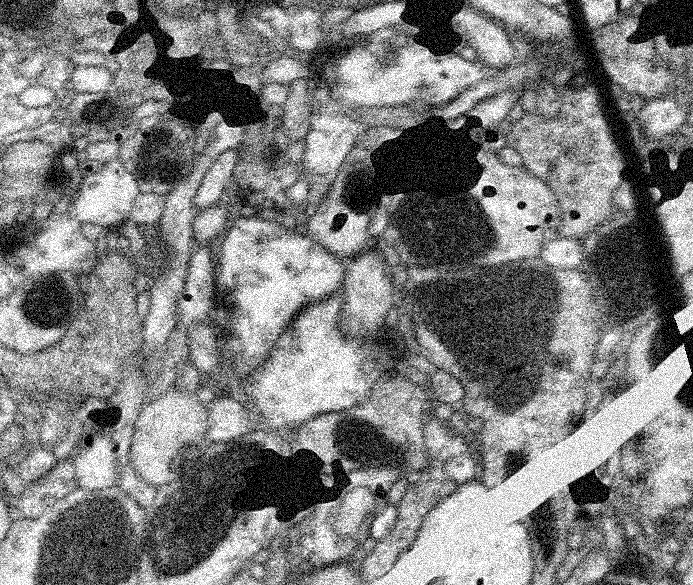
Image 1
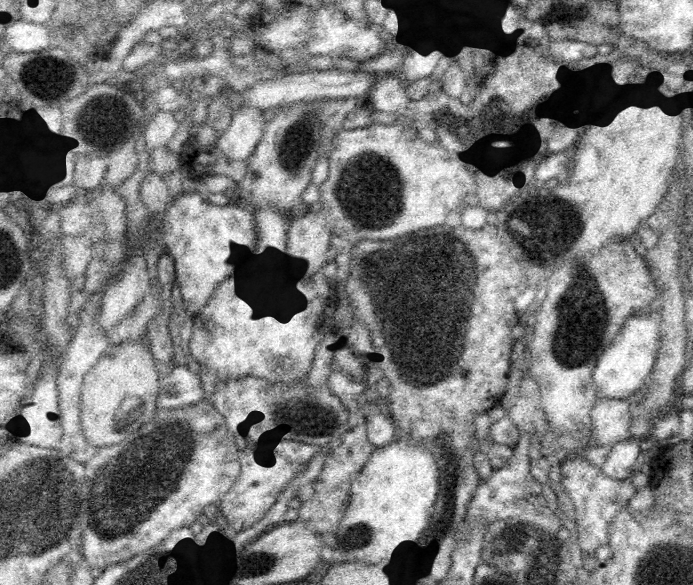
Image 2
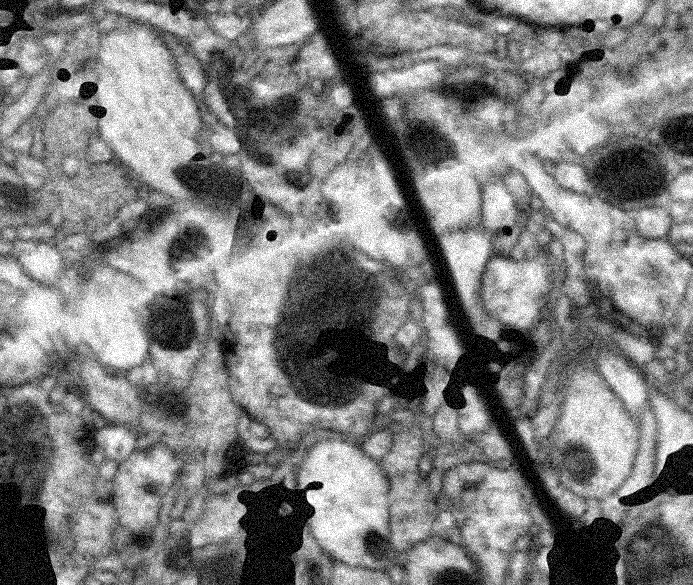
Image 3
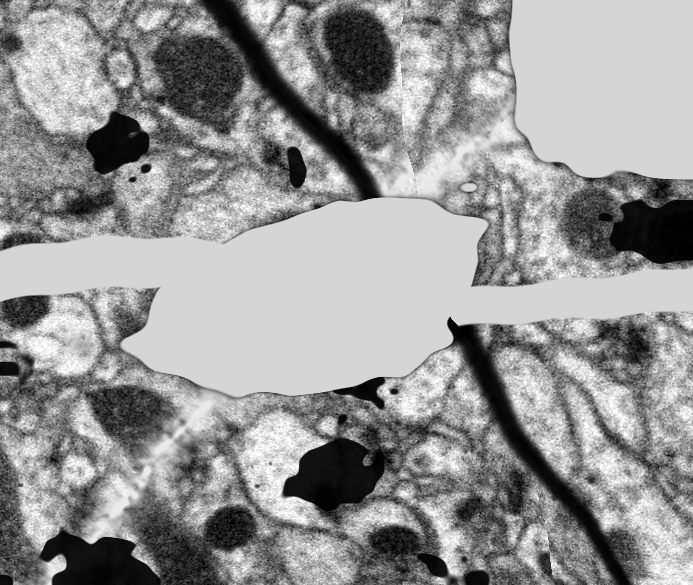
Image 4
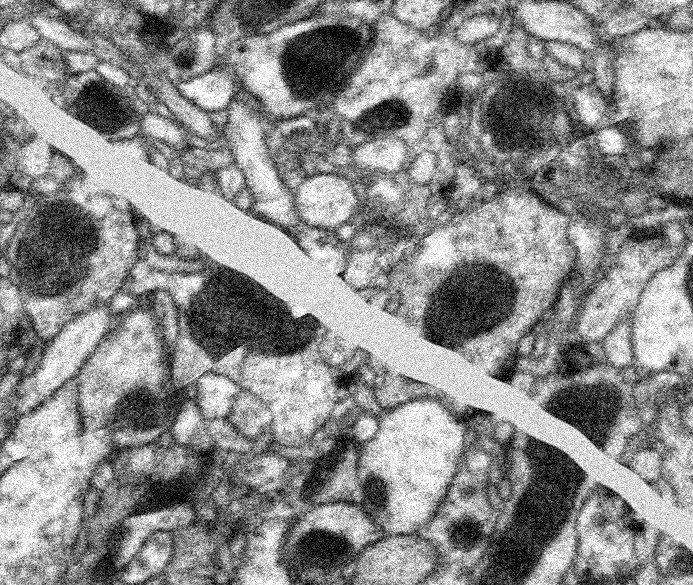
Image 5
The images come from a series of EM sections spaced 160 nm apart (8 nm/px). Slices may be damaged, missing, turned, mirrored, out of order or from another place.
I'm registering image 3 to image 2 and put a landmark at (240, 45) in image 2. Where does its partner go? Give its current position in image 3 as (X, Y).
(510, 91)

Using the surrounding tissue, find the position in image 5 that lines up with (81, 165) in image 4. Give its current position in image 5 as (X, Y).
(657, 180)

